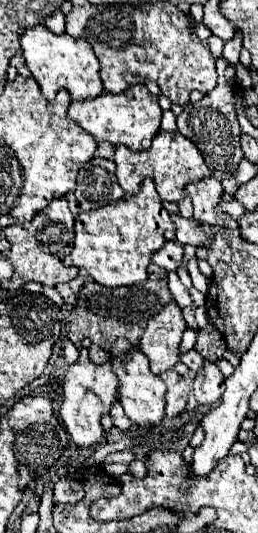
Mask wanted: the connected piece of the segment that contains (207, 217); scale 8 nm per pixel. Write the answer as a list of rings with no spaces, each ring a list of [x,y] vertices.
[[[218,176],[204,178],[196,184],[186,186],[188,196],[192,198],[194,204],[194,218],[200,222],[206,222],[210,226],[230,226],[238,228],[238,224],[220,208],[220,194],[222,194],[222,184]]]

